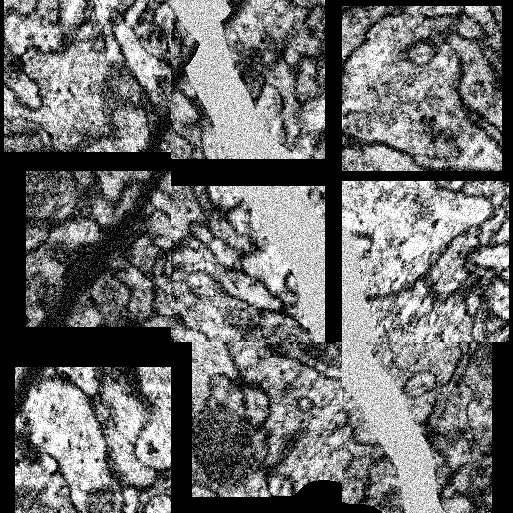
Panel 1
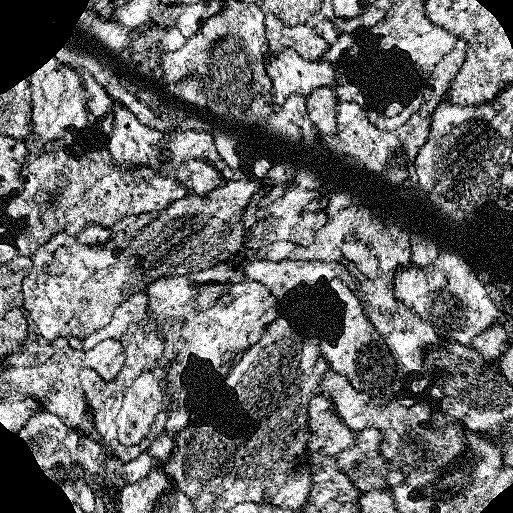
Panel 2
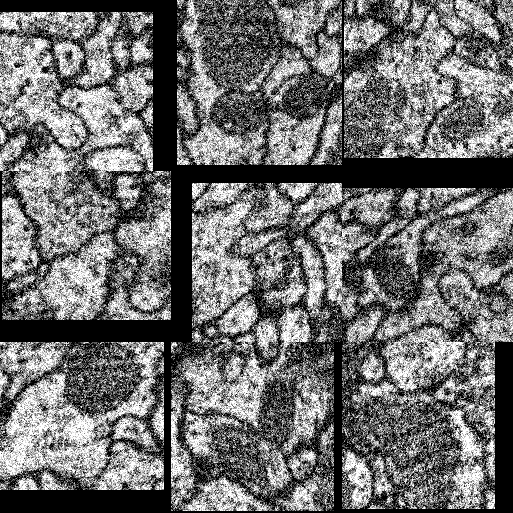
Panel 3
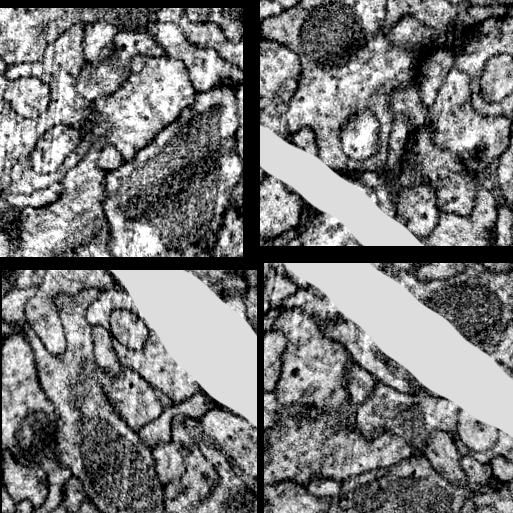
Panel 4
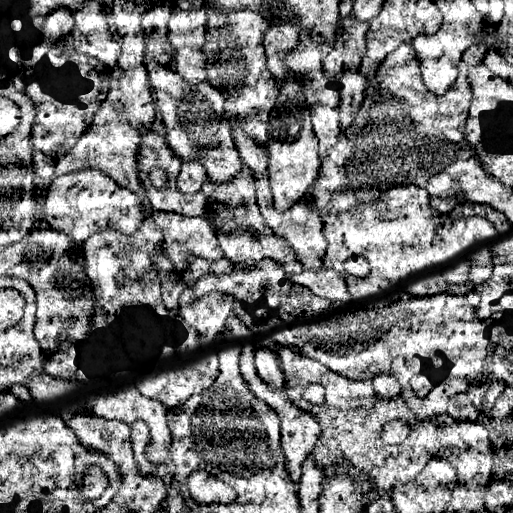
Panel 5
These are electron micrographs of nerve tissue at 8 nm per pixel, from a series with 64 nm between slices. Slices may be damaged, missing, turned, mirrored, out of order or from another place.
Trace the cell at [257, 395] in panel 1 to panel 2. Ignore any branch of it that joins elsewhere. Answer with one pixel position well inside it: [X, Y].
[202, 180]

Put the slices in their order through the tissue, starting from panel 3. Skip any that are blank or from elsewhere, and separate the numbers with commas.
3, 4, 2, 5, 1

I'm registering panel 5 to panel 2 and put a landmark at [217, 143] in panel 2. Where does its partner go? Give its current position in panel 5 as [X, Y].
[238, 362]

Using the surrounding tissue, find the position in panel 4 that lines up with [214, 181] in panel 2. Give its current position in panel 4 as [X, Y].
[448, 449]

